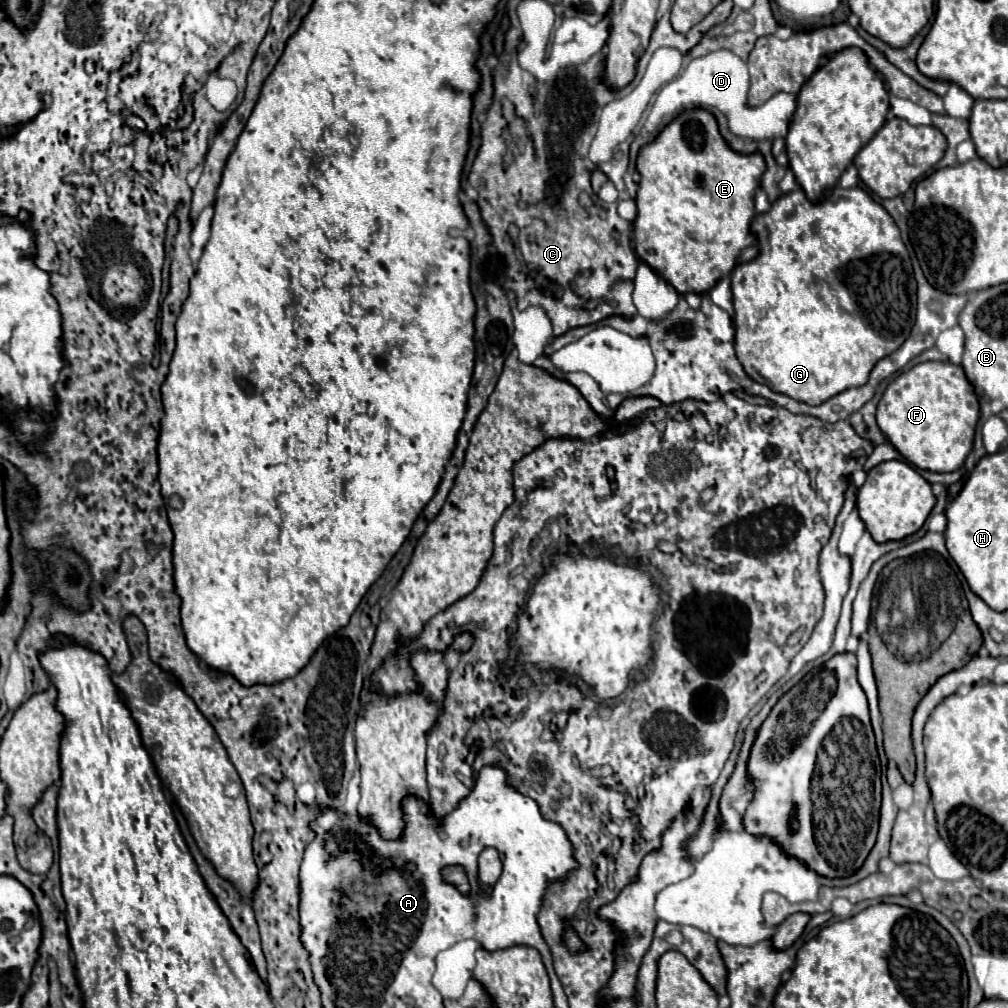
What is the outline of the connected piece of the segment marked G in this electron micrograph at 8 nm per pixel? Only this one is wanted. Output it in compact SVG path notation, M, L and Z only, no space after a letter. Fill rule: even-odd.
M834 187L830 199L824 203L818 203L818 205L810 203L802 189L794 189L790 193L780 195L766 213L758 215L752 223L752 231L758 235L760 253L756 259L738 265L732 271L734 349L736 349L736 357L738 357L740 365L744 367L746 375L758 383L768 385L776 393L784 393L784 395L788 395L796 401L804 401L808 405L820 405L850 387L864 385L868 381L872 367L880 359L894 353L908 339L910 329L916 319L916 279L914 279L914 271L912 271L912 261L910 261L910 253L900 237L900 229L896 227L890 213L860 187L852 187L852 189ZM766 215L772 217L772 221L774 221L772 225L764 225Z

